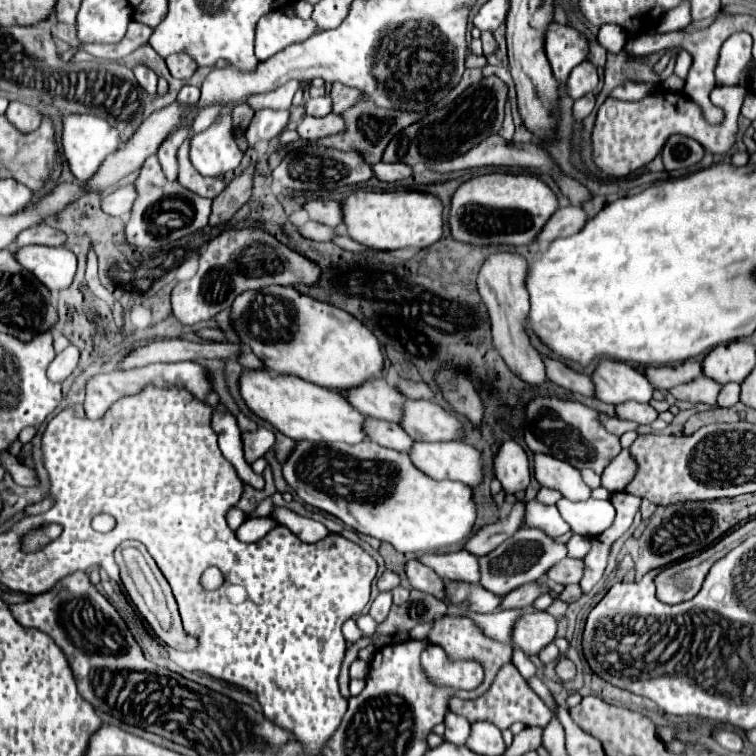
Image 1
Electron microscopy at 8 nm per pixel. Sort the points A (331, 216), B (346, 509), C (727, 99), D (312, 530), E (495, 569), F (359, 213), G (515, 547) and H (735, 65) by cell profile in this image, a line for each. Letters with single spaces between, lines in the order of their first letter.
A
B
C
D
E G
F
H

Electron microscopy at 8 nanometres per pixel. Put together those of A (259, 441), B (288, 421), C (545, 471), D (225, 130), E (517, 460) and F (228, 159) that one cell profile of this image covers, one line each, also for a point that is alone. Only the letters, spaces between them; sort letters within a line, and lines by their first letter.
A
B
C
D F
E

